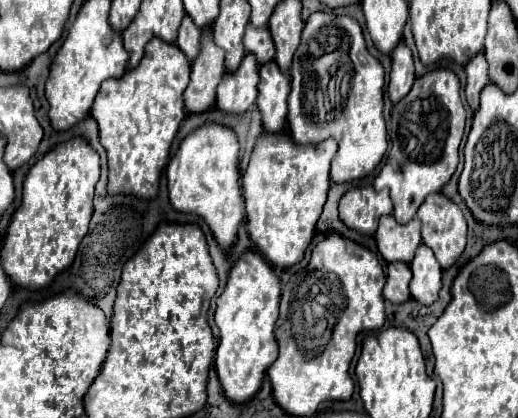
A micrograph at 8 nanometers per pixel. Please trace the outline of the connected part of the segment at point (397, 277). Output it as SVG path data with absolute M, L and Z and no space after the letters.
M389 263L389 273L387 273L387 285L383 289L383 297L389 299L391 303L405 303L411 293L409 293L409 283L411 283L411 269L407 263Z

